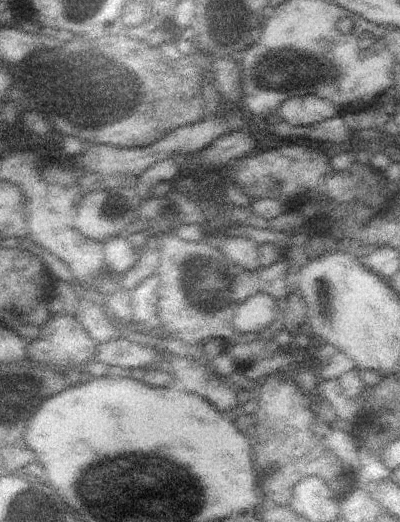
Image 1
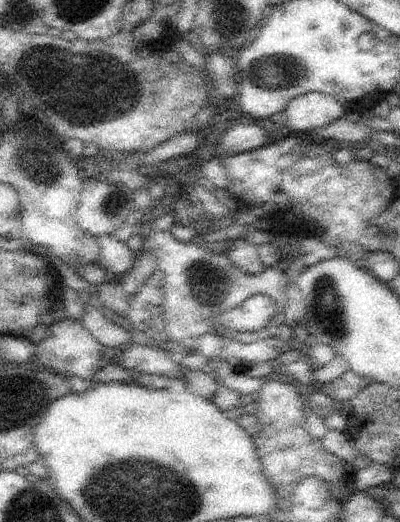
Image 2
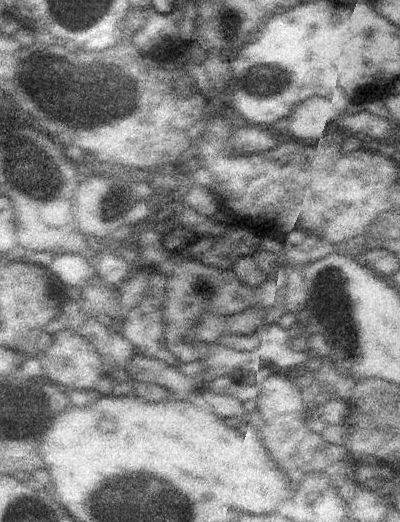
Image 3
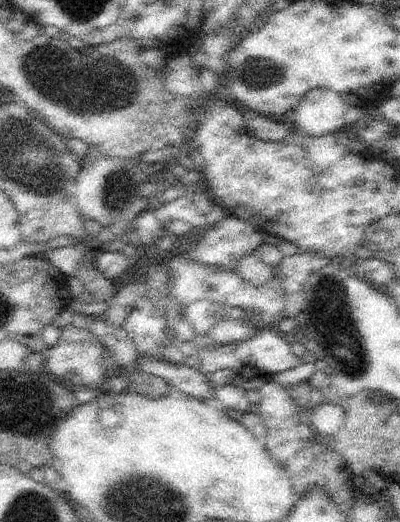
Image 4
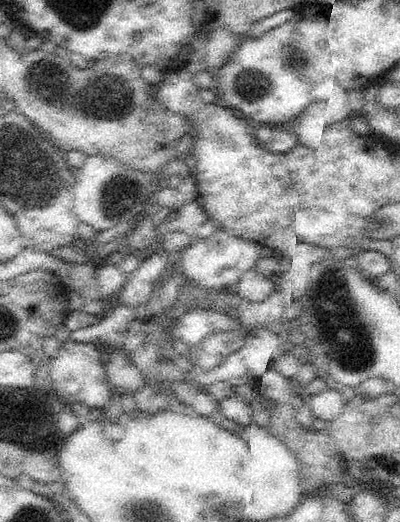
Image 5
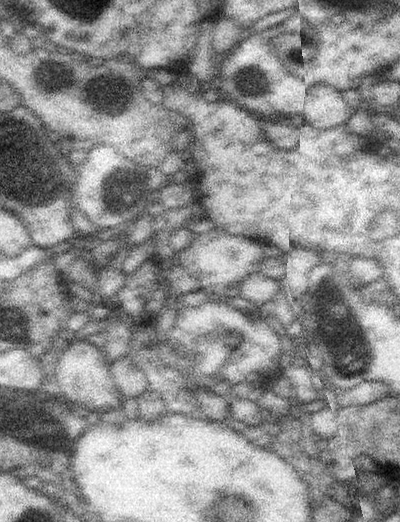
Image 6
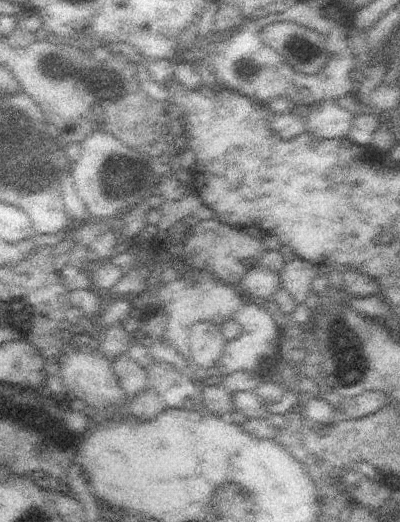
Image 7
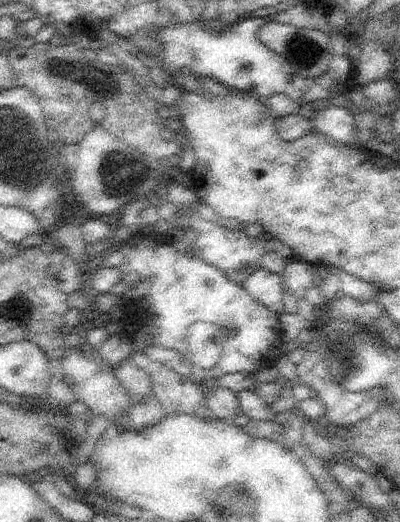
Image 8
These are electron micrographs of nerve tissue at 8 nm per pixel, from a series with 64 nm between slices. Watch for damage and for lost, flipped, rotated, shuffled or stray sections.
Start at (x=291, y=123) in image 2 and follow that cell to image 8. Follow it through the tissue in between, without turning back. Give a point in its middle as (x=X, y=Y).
(x=339, y=124)

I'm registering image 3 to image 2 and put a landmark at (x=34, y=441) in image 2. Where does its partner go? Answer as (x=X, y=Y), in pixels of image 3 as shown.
(x=32, y=449)

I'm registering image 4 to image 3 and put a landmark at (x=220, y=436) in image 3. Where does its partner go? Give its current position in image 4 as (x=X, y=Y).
(x=222, y=428)

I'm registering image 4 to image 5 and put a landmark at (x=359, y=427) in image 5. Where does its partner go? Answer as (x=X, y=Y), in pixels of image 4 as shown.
(x=357, y=439)

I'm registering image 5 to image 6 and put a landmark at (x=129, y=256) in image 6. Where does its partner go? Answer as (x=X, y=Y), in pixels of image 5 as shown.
(x=126, y=258)

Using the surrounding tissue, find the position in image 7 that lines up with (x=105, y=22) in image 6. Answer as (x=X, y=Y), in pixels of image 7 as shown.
(x=104, y=12)

